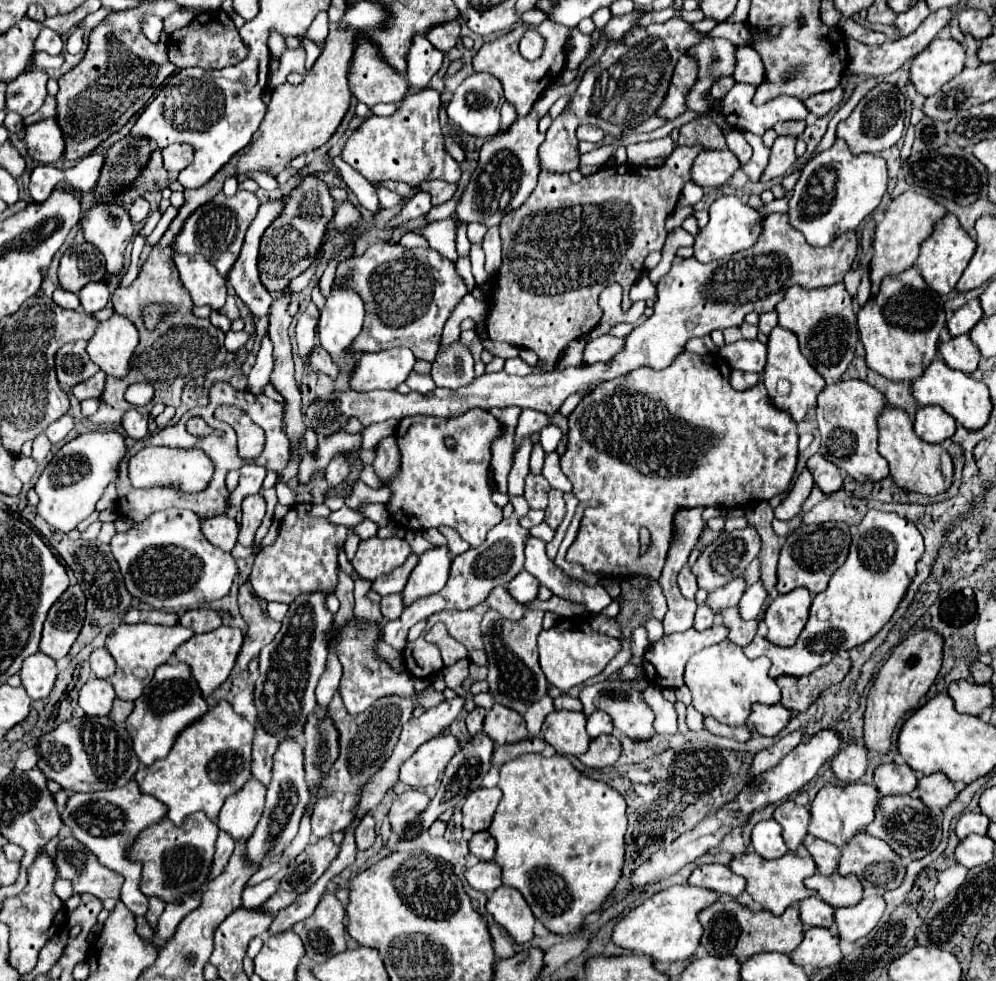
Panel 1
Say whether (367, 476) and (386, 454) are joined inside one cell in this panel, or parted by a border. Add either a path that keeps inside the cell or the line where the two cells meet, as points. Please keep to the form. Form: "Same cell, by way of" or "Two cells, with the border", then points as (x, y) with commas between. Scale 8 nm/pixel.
Two cells, with the border (372, 463), (373, 468), (377, 473), (377, 476), (379, 476), (379, 478), (383, 481), (383, 484)

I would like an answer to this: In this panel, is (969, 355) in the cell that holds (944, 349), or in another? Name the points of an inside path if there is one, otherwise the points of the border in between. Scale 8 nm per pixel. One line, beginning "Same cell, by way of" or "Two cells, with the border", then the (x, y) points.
Same cell, by way of (965, 358)

